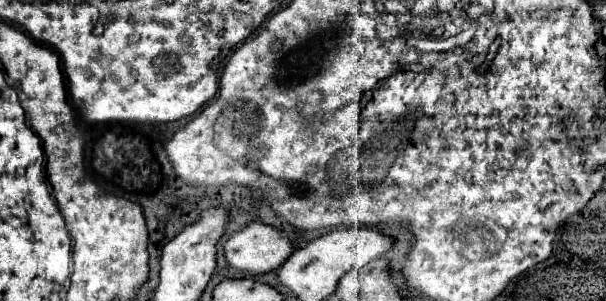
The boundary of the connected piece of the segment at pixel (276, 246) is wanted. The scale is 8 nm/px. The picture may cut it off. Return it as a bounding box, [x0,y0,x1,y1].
[224,223,292,275]

